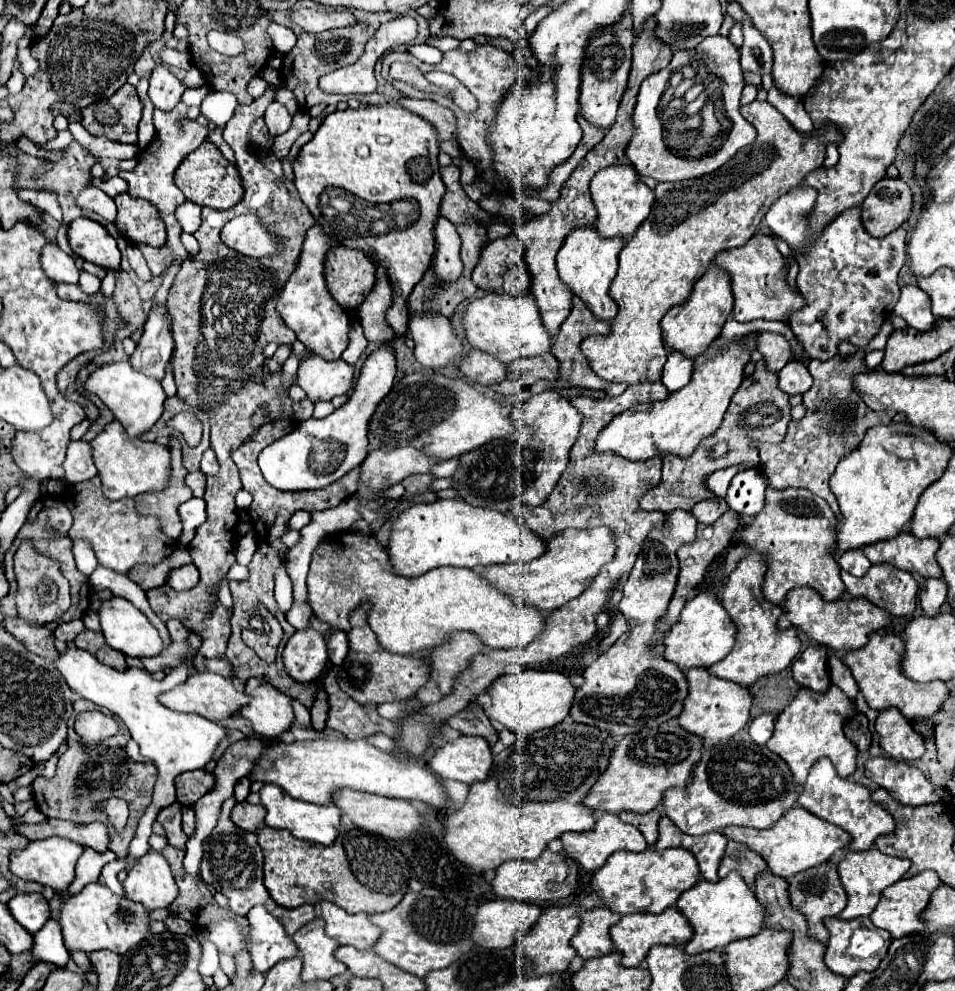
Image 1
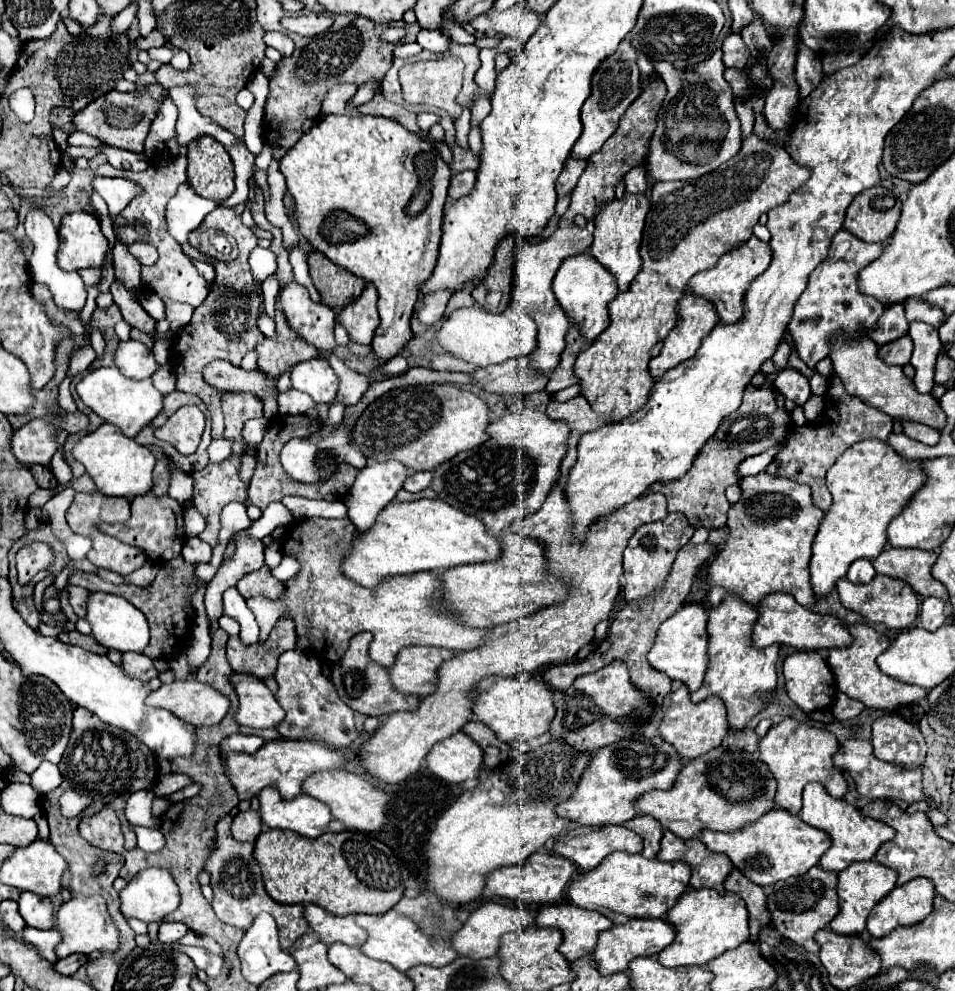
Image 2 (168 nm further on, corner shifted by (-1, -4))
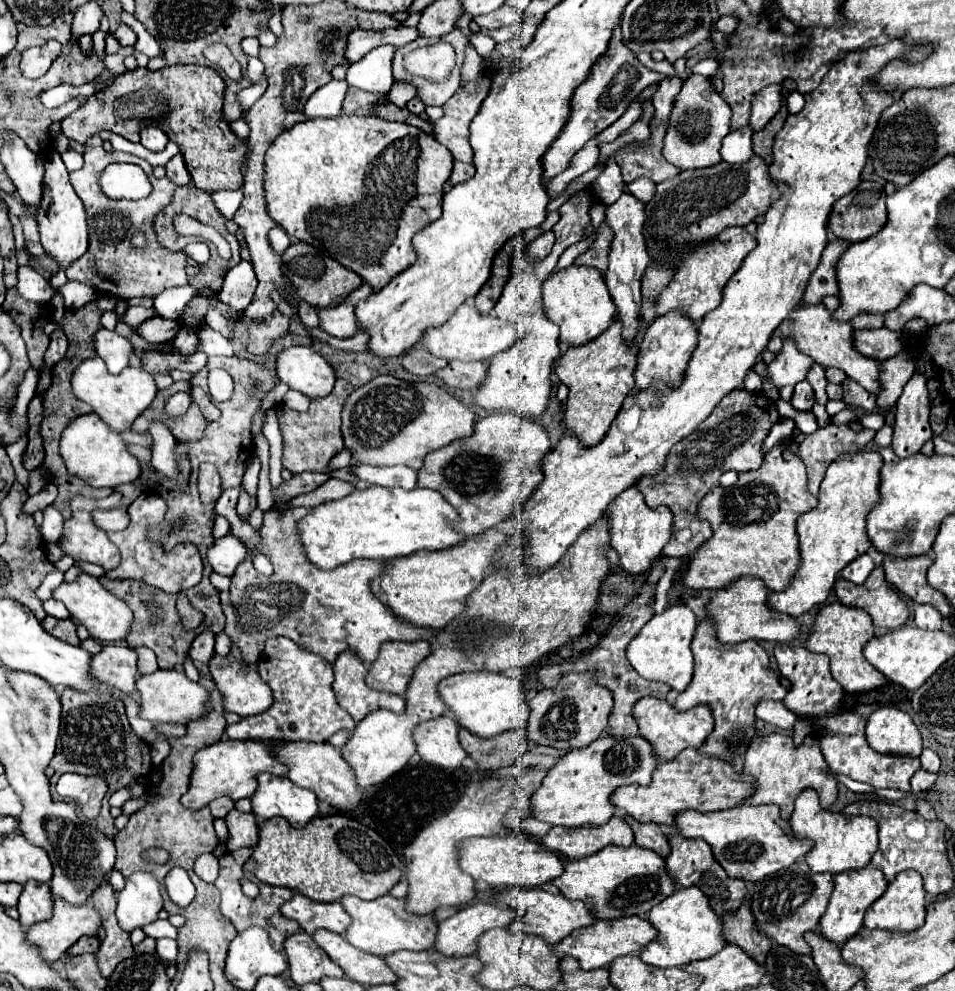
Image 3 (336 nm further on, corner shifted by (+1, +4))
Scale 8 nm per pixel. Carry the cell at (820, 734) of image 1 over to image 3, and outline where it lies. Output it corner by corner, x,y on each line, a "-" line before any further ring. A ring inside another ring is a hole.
771,733
767,737
759,735
755,741
751,741
743,773
751,775
755,779
755,791
745,799
749,805
763,805
763,803
775,803
781,809
781,817
789,819
793,813
793,803
797,795
805,789
813,789
819,795
819,803
823,809
829,809
833,801
837,799
837,781
827,773
827,763
819,751
819,743
813,739
813,735
807,735
803,745
795,747
791,735
783,733

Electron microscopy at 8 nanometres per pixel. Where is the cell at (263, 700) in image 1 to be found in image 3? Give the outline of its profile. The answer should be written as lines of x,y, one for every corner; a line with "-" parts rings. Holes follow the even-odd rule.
213,655
209,661
209,671
217,689
223,693
225,711
237,713
239,717
249,717
271,707
273,693
259,677
255,665
243,665
231,655

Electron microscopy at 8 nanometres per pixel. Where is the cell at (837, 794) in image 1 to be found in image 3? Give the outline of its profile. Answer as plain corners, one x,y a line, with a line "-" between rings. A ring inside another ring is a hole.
803,791
795,801
795,811
789,819
797,839
811,839
813,847
805,855
805,863
813,873
845,873
869,865
877,851
877,823
871,817
849,817
843,813
823,811
815,791

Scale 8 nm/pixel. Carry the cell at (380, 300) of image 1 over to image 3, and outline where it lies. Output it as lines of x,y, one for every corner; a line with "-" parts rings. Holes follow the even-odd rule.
365,283
359,289
355,289
347,299
343,299
337,307
321,309
319,311
319,329
323,329
325,333
329,333
333,337
339,337
339,339
353,337
359,331
359,325
355,323
355,305
357,305
357,301
365,299
367,295
371,295
371,287

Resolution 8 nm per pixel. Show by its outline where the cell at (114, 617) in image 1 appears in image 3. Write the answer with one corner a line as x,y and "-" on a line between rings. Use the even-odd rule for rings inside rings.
81,573
75,581
67,583
63,581
55,591
53,591
53,599
55,601
61,601
69,613
71,613
71,619
77,619
79,625
87,627
89,635
93,639
99,639
99,641
121,641
127,637
127,631
131,627
131,609
121,601
121,599
115,599
115,595
111,595
101,583
97,577
91,577
87,573

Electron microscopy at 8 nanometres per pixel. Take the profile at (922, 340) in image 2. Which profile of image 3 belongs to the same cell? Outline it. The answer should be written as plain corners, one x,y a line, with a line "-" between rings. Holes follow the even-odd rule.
915,373
903,387
895,405
895,433
891,447
901,459
919,453
923,443
933,437
929,427
929,393
925,383
927,377

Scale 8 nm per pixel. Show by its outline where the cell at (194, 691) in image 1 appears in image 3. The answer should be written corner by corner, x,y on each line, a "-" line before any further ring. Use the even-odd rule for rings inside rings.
155,671
151,675
141,675
137,679
137,691
139,691
139,717
151,721
151,723
189,723
203,715
203,705
207,701
207,691
187,679
185,673
177,671

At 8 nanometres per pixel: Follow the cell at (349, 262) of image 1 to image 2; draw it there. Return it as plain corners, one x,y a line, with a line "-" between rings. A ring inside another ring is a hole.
311,251
307,263
323,303
331,307
345,307
353,303
365,289
365,281
361,277
353,275
345,267
335,265
321,251

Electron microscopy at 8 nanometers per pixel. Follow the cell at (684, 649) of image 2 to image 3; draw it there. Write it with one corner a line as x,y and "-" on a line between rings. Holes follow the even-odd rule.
671,605
661,615
653,615
649,623
631,639
627,645
627,661
641,677
667,683
675,691
683,691
693,677
693,655
689,645
695,629
695,613
685,605

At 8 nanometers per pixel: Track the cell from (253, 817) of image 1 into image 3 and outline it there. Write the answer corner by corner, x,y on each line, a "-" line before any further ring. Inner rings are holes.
237,809
229,811
225,817
229,827
229,841
227,851
235,851
241,847
255,847
257,845
257,823
253,813
241,813

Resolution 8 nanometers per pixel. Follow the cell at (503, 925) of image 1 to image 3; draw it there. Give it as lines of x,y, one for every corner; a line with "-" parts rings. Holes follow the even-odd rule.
475,903
459,909
453,917
437,925
435,951
447,957
467,957
477,951
477,939
493,927
509,927
517,911
511,907
497,907

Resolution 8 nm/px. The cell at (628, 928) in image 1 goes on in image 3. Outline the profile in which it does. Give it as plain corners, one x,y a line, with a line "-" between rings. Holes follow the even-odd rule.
633,915
633,917
613,919
613,921
595,921
593,925
575,929
559,945
551,949
557,955
565,953
575,957
581,969
599,969
599,967
609,967
609,963
621,955
639,955
639,951
649,943
649,939
655,939
655,929
645,919

